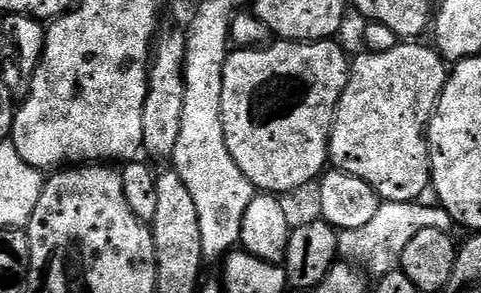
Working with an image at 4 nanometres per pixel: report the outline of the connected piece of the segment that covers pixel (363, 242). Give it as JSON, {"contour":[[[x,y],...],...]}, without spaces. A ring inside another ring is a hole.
{"contour":[[[429,183],[417,199],[411,203],[391,203],[384,201],[379,210],[375,212],[375,217],[370,222],[357,230],[341,232],[339,236],[339,252],[342,257],[350,261],[362,264],[366,271],[374,276],[382,276],[392,271],[407,243],[411,242],[419,231],[425,229],[443,230],[450,233],[455,222],[448,211],[439,204],[438,191],[432,183]]]}

